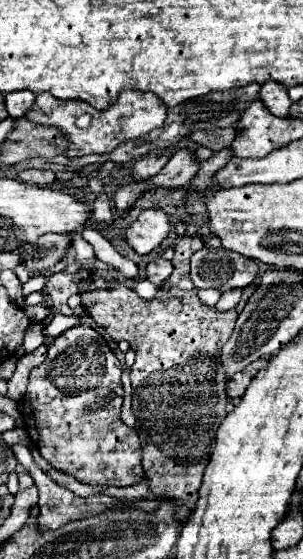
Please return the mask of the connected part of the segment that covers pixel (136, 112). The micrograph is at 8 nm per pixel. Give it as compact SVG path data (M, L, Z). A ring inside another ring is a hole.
M123 89L123 93L119 93L119 97L105 111L97 111L95 107L83 101L59 101L51 93L41 93L37 95L31 111L25 113L29 121L57 127L67 137L69 141L69 149L65 153L67 157L81 157L89 153L97 153L97 155L111 153L117 145L129 139L143 137L153 129L163 127L165 115L167 115L167 107L155 93L129 91L129 89Z

